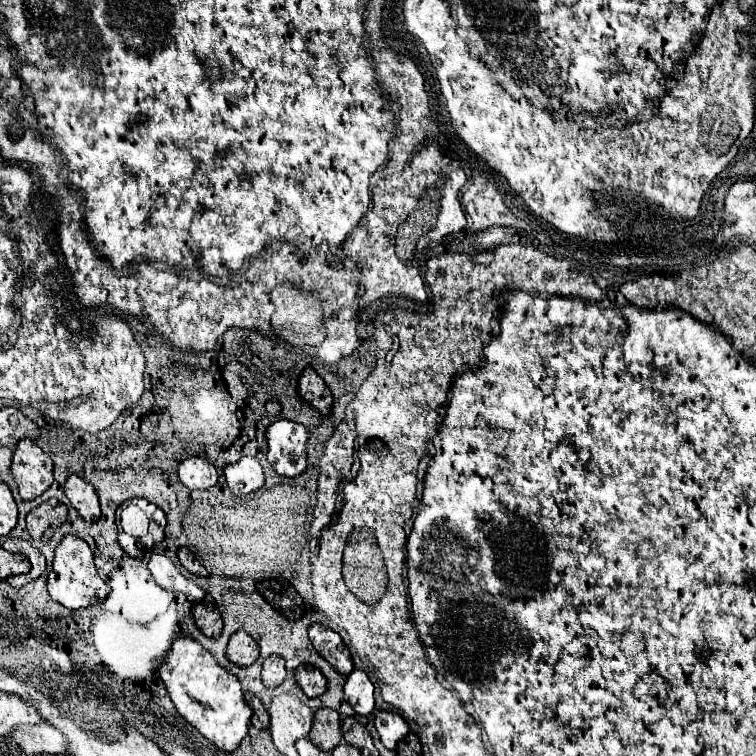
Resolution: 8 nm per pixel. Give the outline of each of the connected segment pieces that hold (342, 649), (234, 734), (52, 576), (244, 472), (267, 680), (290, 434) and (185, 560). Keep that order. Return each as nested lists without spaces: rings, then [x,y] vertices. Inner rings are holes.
[[[311,625],[309,627],[309,639],[315,647],[315,651],[319,651],[319,655],[341,675],[349,675],[353,671],[353,661],[351,661],[351,653],[349,649],[343,645],[341,637],[323,627],[323,625]]]
[[[193,637],[175,639],[173,649],[161,667],[161,681],[165,683],[165,689],[179,715],[217,749],[231,753],[241,745],[243,737],[247,735],[253,711],[245,703],[241,685],[235,675],[223,669],[217,659]]]
[[[67,535],[59,547],[55,549],[55,561],[53,561],[53,569],[47,575],[47,591],[51,595],[53,601],[61,603],[63,607],[77,611],[77,609],[85,609],[91,607],[95,603],[101,603],[107,597],[107,583],[99,577],[95,563],[93,563],[93,553],[89,549],[87,543],[83,543],[83,539],[77,539],[75,535]]]
[[[243,457],[239,463],[227,465],[223,477],[233,493],[251,493],[265,483],[263,469],[255,457]]]
[[[267,657],[263,661],[263,669],[261,669],[261,681],[265,687],[275,689],[277,685],[281,685],[285,679],[285,661],[281,657]]]
[[[281,419],[267,427],[267,461],[277,475],[295,477],[305,471],[307,465],[307,429],[299,423]]]
[[[181,547],[181,549],[177,551],[177,557],[179,557],[179,563],[181,563],[189,573],[193,573],[193,575],[197,575],[197,577],[205,577],[205,575],[207,575],[207,569],[195,559],[195,555],[191,555],[191,551],[187,551],[187,547]]]

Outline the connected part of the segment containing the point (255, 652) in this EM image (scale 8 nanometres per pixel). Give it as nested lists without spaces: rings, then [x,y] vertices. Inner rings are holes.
[[[239,631],[233,633],[227,645],[227,659],[239,667],[249,667],[251,663],[255,663],[259,657],[259,647],[255,643],[253,637],[249,637],[247,633]]]

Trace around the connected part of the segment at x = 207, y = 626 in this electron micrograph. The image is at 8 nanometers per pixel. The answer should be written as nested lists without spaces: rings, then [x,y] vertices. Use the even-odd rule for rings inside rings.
[[[205,595],[205,599],[197,605],[191,607],[191,613],[193,613],[193,619],[195,619],[195,625],[207,635],[207,637],[213,637],[217,639],[221,635],[221,629],[223,629],[223,621],[221,621],[221,615],[215,607],[215,601],[211,595]]]

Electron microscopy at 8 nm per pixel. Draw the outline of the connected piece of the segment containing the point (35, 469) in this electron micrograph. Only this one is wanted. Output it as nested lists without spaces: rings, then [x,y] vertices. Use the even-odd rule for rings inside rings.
[[[21,439],[15,447],[11,475],[23,501],[33,501],[53,483],[53,461],[31,439]]]

